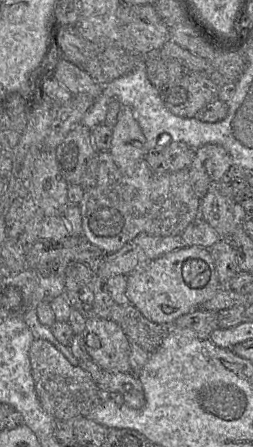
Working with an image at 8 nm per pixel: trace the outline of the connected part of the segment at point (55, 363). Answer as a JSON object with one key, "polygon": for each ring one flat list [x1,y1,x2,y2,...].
{"polygon":[[35,339,29,350,35,392,43,409,56,420,73,421,86,417,103,399,98,385,88,372,73,366,66,357,45,339]]}

